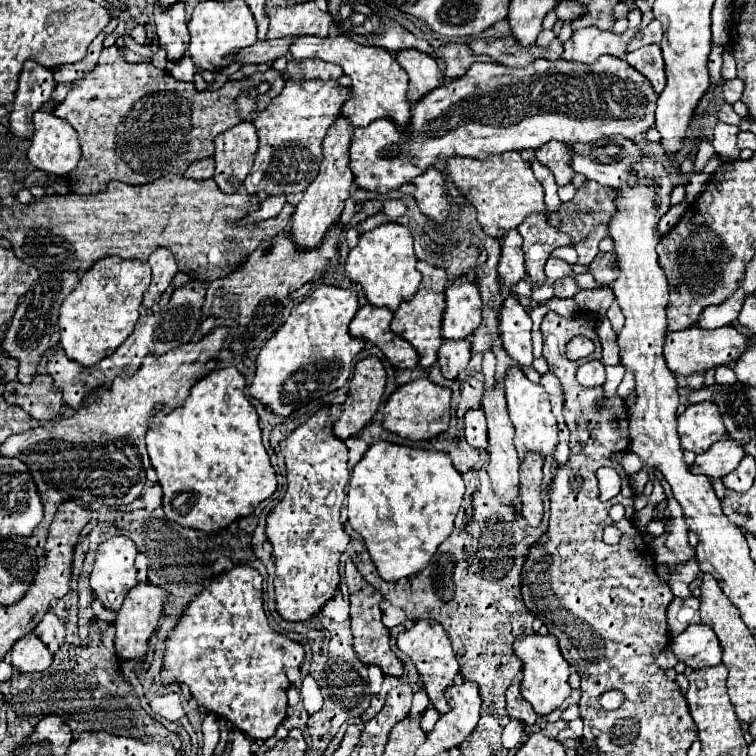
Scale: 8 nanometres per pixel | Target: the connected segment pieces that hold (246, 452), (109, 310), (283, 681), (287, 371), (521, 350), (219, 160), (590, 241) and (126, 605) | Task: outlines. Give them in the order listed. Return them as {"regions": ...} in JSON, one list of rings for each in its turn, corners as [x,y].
{"regions":[[[[226,367],[226,369],[218,369],[218,371],[212,371],[208,373],[206,377],[202,377],[194,387],[192,387],[192,393],[188,397],[188,403],[170,411],[170,413],[162,413],[158,411],[152,421],[150,421],[150,427],[146,431],[146,447],[148,447],[148,453],[150,453],[150,461],[152,461],[152,467],[156,469],[158,473],[158,483],[162,485],[164,489],[164,497],[162,497],[162,507],[164,507],[164,513],[168,519],[172,521],[180,521],[182,525],[188,525],[188,527],[196,527],[200,531],[206,531],[206,533],[212,533],[216,529],[222,529],[224,525],[232,523],[234,519],[238,517],[244,517],[244,515],[250,515],[260,501],[268,499],[274,491],[276,491],[276,473],[270,465],[270,457],[262,445],[262,437],[260,437],[260,427],[258,427],[258,413],[256,409],[252,407],[252,403],[246,399],[244,395],[244,387],[246,387],[246,379],[244,375],[236,369],[236,367]]],[[[104,257],[96,261],[60,307],[60,345],[66,355],[84,367],[90,367],[114,353],[138,321],[142,293],[150,285],[150,275],[150,265],[144,261],[122,257]]],[[[250,565],[220,573],[194,597],[166,639],[162,683],[186,683],[206,711],[230,719],[254,739],[268,739],[286,717],[288,667],[298,667],[304,647],[276,633],[264,613],[263,577]]],[[[318,285],[304,301],[292,307],[290,317],[266,341],[256,359],[256,377],[250,395],[286,417],[312,399],[336,391],[352,375],[352,361],[366,341],[350,335],[348,325],[358,311],[358,293],[334,285]]],[[[510,295],[500,313],[500,337],[506,353],[514,359],[518,367],[532,365],[532,341],[530,341],[532,319],[526,309],[518,303],[514,295]]],[[[242,121],[232,129],[220,133],[214,145],[214,181],[224,193],[242,191],[242,183],[252,169],[254,155],[258,149],[256,127],[250,121]]],[[[598,225],[584,241],[574,245],[574,249],[578,251],[578,265],[588,265],[592,261],[592,257],[596,257],[598,245],[600,245],[600,241],[606,235],[608,235],[608,227],[606,225]]],[[[142,581],[138,583],[136,587],[132,587],[118,611],[118,617],[114,621],[114,627],[116,627],[116,639],[114,639],[114,645],[116,645],[116,653],[122,657],[122,659],[136,659],[136,661],[142,661],[142,657],[146,655],[148,647],[148,639],[154,635],[156,627],[158,627],[158,621],[160,621],[160,615],[162,615],[162,609],[166,605],[166,599],[168,599],[168,591],[160,585],[154,585],[150,581]]]]}

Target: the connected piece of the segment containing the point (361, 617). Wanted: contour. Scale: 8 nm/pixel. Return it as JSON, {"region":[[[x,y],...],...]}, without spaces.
{"region":[[[350,559],[346,561],[344,577],[350,591],[350,621],[352,621],[352,635],[354,635],[354,651],[358,653],[358,659],[366,665],[378,665],[384,671],[384,675],[400,677],[402,661],[390,649],[390,631],[382,623],[382,611],[380,611],[382,593],[364,581],[364,577],[358,573],[358,569]]]}

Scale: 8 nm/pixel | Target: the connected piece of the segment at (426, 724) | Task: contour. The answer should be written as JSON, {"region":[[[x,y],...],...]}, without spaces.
{"region":[[[428,705],[428,709],[424,711],[424,715],[422,715],[422,719],[420,719],[420,723],[422,723],[422,729],[428,733],[434,725],[436,725],[436,721],[440,719],[440,713],[432,707],[432,705]]]}

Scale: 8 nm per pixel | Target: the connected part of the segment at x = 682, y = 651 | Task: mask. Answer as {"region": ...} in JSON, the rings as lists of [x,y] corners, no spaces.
{"region":[[[704,623],[688,625],[688,629],[670,639],[668,647],[678,657],[678,661],[686,663],[692,669],[720,665],[722,661],[720,641],[716,633]]]}

